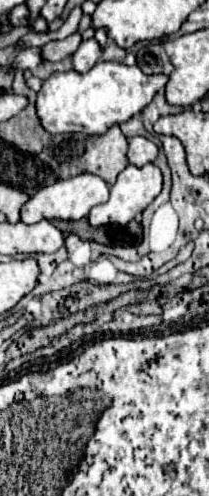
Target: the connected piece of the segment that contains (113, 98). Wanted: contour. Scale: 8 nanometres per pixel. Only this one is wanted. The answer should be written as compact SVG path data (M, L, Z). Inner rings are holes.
M97 63L85 75L71 71L53 73L43 81L37 93L37 115L41 125L49 133L83 133L103 135L109 127L121 125L139 115L155 97L155 93L167 84L167 75L145 75L139 67L127 67L121 63Z

